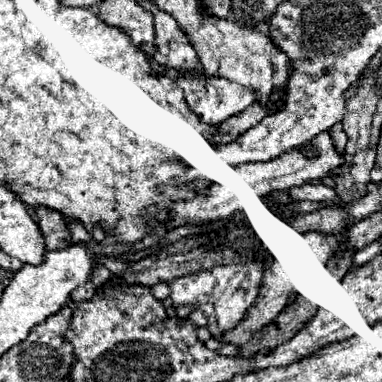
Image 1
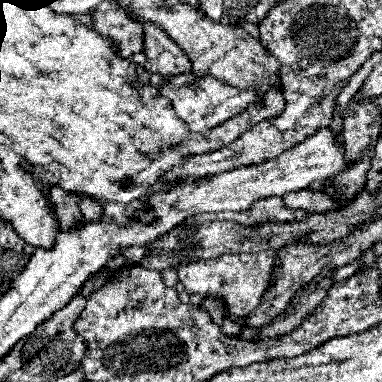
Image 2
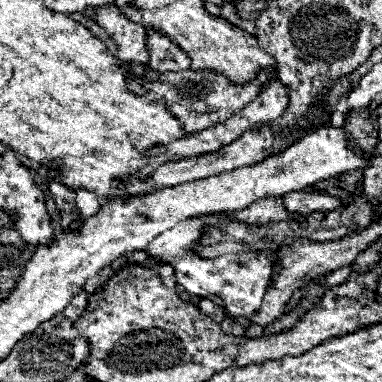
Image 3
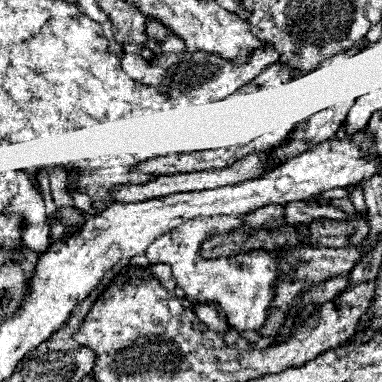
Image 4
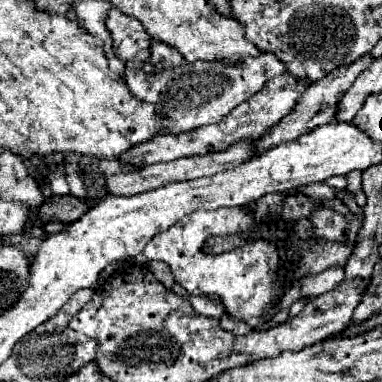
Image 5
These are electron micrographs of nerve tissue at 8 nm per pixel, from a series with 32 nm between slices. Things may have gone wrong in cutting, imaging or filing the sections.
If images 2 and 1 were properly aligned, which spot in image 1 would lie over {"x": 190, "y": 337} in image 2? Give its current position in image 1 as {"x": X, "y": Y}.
{"x": 175, "y": 352}

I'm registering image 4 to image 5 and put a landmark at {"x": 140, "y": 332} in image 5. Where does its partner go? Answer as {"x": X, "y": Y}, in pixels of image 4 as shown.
{"x": 141, "y": 337}

